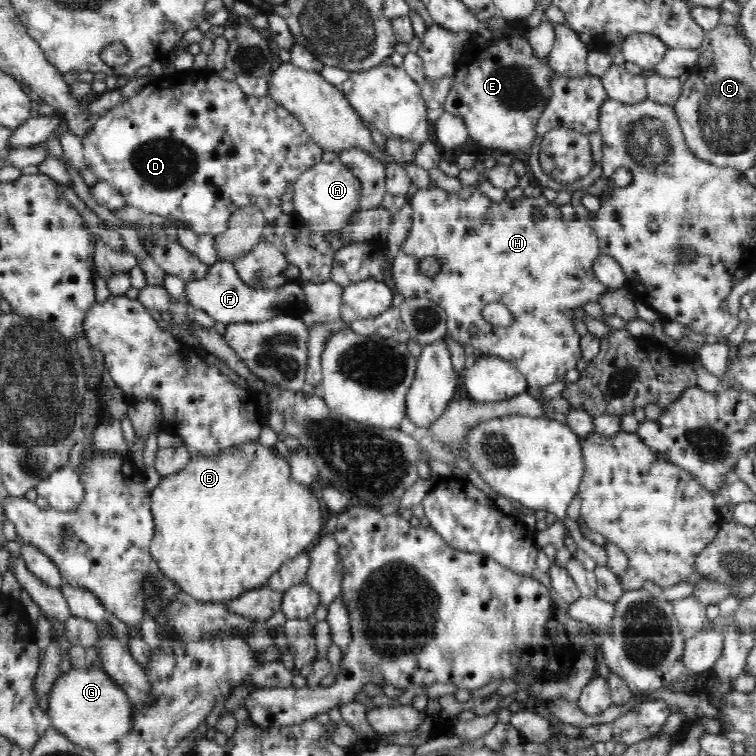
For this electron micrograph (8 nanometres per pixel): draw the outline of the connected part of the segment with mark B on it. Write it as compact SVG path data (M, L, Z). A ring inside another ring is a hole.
M248 442L248 444L236 444L228 450L222 450L218 456L208 458L207 456L196 456L190 462L178 470L176 474L171 474L167 478L161 478L160 484L154 488L150 495L151 511L154 519L154 536L150 543L150 554L158 568L170 580L174 581L182 592L189 594L194 600L200 602L228 602L242 596L248 590L254 590L266 586L268 579L280 566L291 558L304 553L310 549L324 533L324 518L318 498L310 489L292 479L290 465L285 458L273 450L272 446L264 446L259 442Z

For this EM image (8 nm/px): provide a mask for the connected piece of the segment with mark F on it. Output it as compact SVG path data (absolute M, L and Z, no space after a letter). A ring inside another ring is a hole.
M217 261L209 266L209 274L203 280L188 281L185 285L186 298L195 310L204 310L215 321L222 324L253 323L290 315L302 318L309 310L303 291L304 283L291 281L278 288L246 286L238 277L233 262Z

